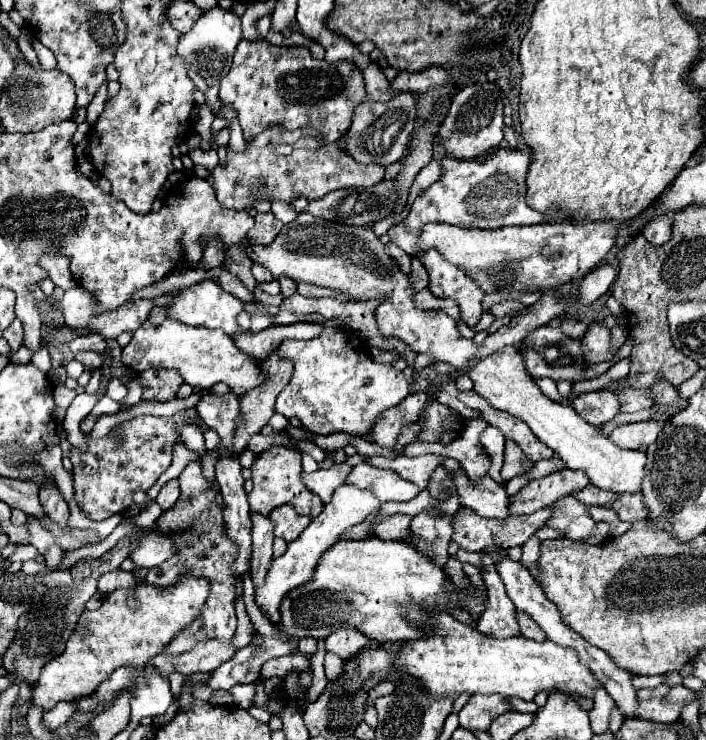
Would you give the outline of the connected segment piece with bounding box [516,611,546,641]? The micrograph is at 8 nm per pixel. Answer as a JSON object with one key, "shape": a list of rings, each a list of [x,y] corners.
{"shape":[[[518,611],[516,613],[516,617],[518,617],[518,623],[520,623],[520,631],[522,631],[522,635],[524,637],[530,637],[530,639],[536,639],[536,641],[546,641],[546,635],[542,633],[542,629],[526,615],[526,613],[522,613],[522,611]]]}

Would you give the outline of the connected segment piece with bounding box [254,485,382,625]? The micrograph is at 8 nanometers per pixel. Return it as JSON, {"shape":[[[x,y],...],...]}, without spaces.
{"shape":[[[340,485],[334,491],[332,501],[328,505],[324,505],[324,511],[318,517],[312,519],[308,529],[298,539],[288,543],[288,551],[282,557],[272,561],[272,567],[270,567],[266,579],[264,579],[264,585],[254,587],[254,601],[260,607],[262,615],[272,625],[280,623],[280,605],[282,605],[282,599],[286,597],[286,593],[290,593],[290,589],[294,589],[298,585],[304,585],[306,581],[312,581],[316,565],[322,559],[322,553],[326,553],[326,549],[330,549],[330,545],[334,545],[336,541],[340,541],[340,535],[346,529],[362,523],[368,515],[378,513],[380,505],[382,505],[382,501],[378,501],[378,497],[374,497],[374,493],[368,491],[368,489],[358,489],[358,487],[352,487],[352,485]]]}

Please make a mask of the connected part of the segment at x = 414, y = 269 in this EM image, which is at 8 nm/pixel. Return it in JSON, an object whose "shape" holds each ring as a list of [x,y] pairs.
{"shape":[[[411,259],[411,272],[408,276],[411,278],[410,283],[416,292],[428,287],[429,279],[427,271],[418,259]]]}

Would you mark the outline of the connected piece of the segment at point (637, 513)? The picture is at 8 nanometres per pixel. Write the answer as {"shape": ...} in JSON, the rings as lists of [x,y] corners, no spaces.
{"shape":[[[624,493],[620,495],[614,503],[612,503],[612,509],[618,513],[618,517],[622,521],[628,521],[628,523],[636,523],[636,521],[642,521],[648,517],[648,509],[644,507],[644,501],[642,501],[642,495],[640,493]]]}

